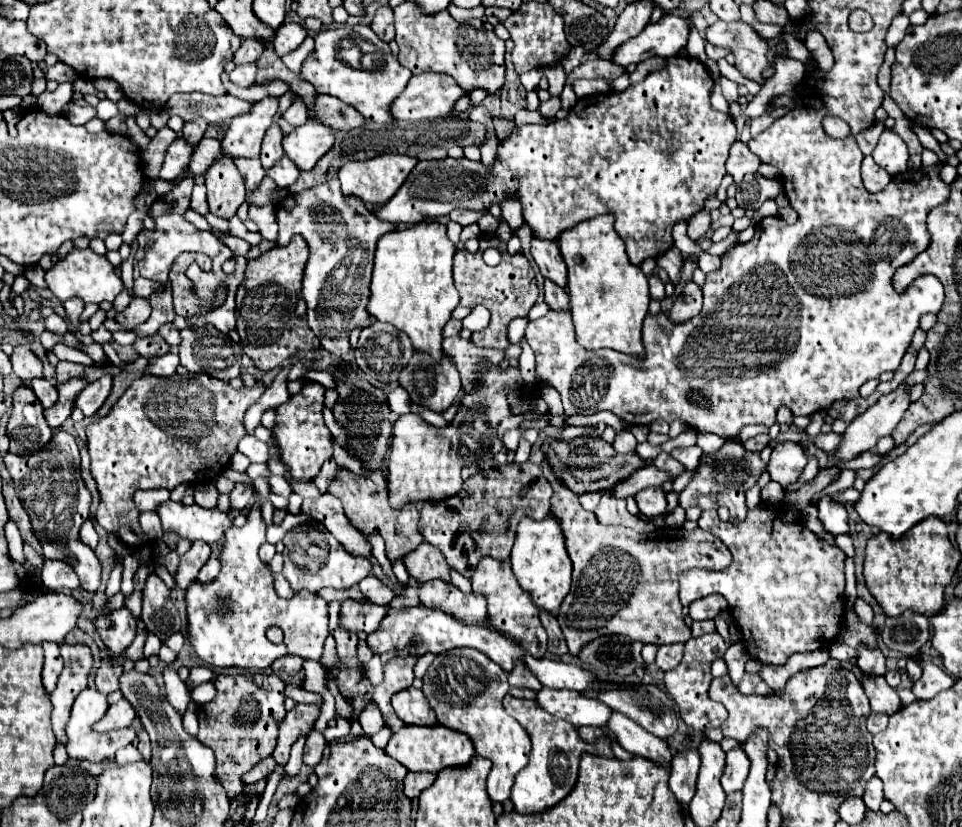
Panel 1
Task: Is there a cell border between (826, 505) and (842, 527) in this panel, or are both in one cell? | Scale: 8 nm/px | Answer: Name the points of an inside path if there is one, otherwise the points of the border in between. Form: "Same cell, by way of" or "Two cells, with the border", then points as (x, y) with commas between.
Same cell, by way of (830, 518)

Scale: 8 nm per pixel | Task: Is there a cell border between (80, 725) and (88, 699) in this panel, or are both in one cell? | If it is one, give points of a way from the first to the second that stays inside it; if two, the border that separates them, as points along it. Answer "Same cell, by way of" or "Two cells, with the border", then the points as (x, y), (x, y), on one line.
Same cell, by way of (85, 712)

